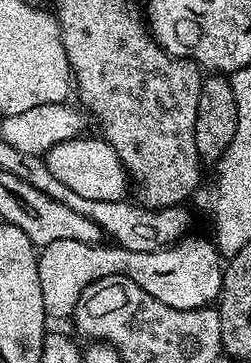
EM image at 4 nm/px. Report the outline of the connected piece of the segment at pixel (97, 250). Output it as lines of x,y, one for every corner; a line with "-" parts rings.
186,237
172,246
155,252
134,252
116,244
89,244
76,239
51,242
38,253
38,277
41,281
42,302
50,319
67,319
74,313
79,301
93,286
109,279
126,279
137,283
141,290
171,309
187,310
206,308
219,297
223,287
223,264
218,249
208,240

